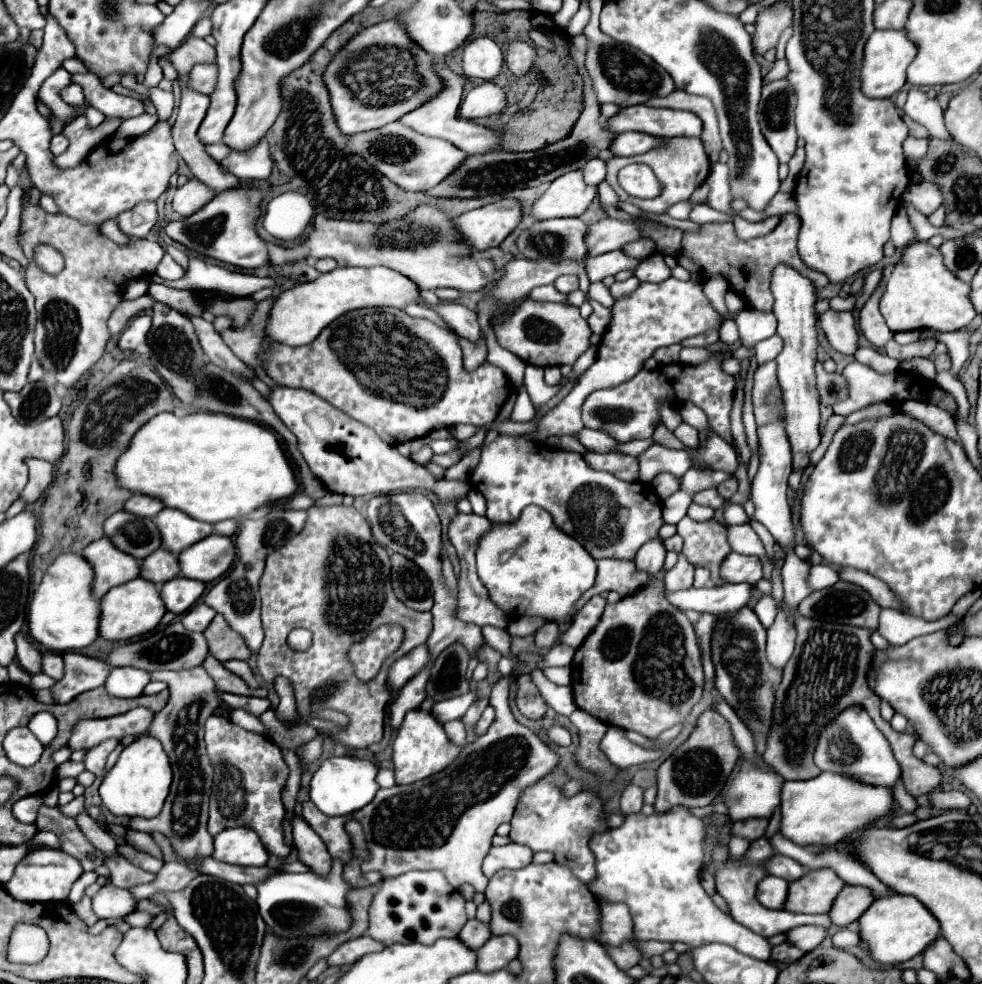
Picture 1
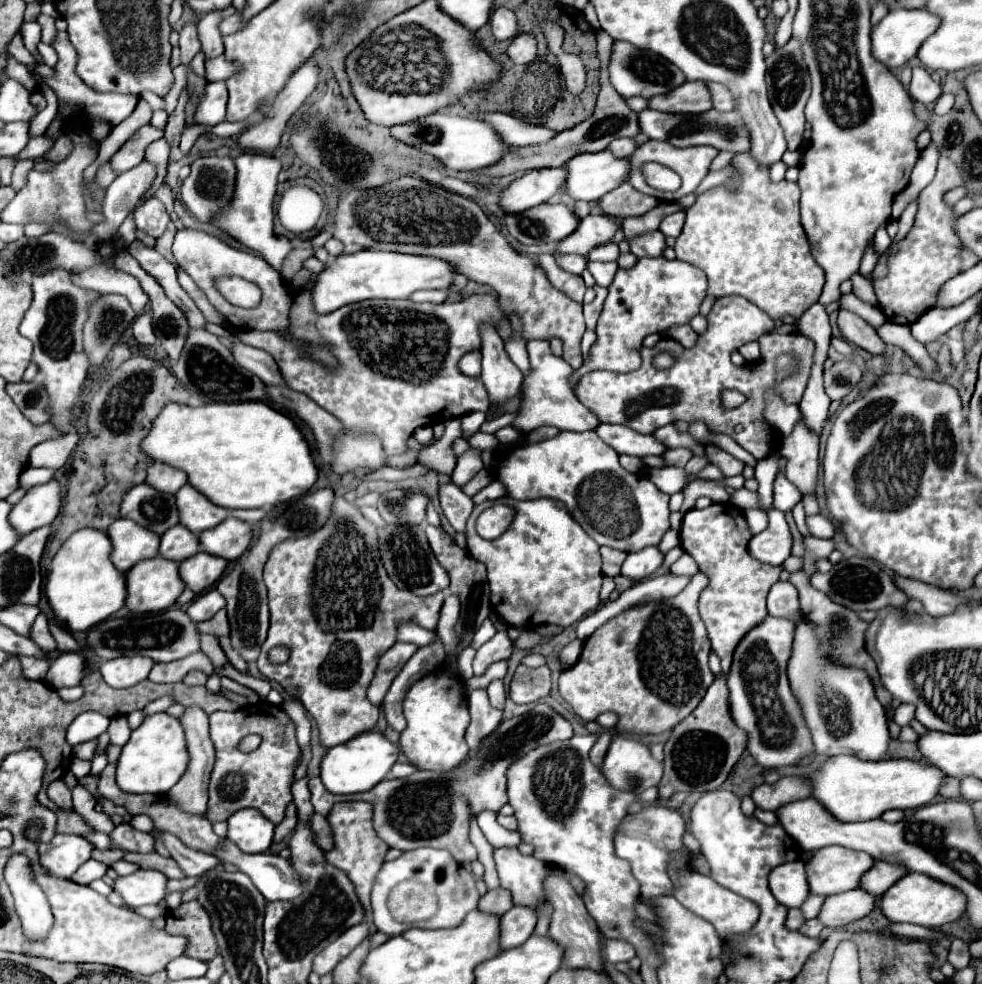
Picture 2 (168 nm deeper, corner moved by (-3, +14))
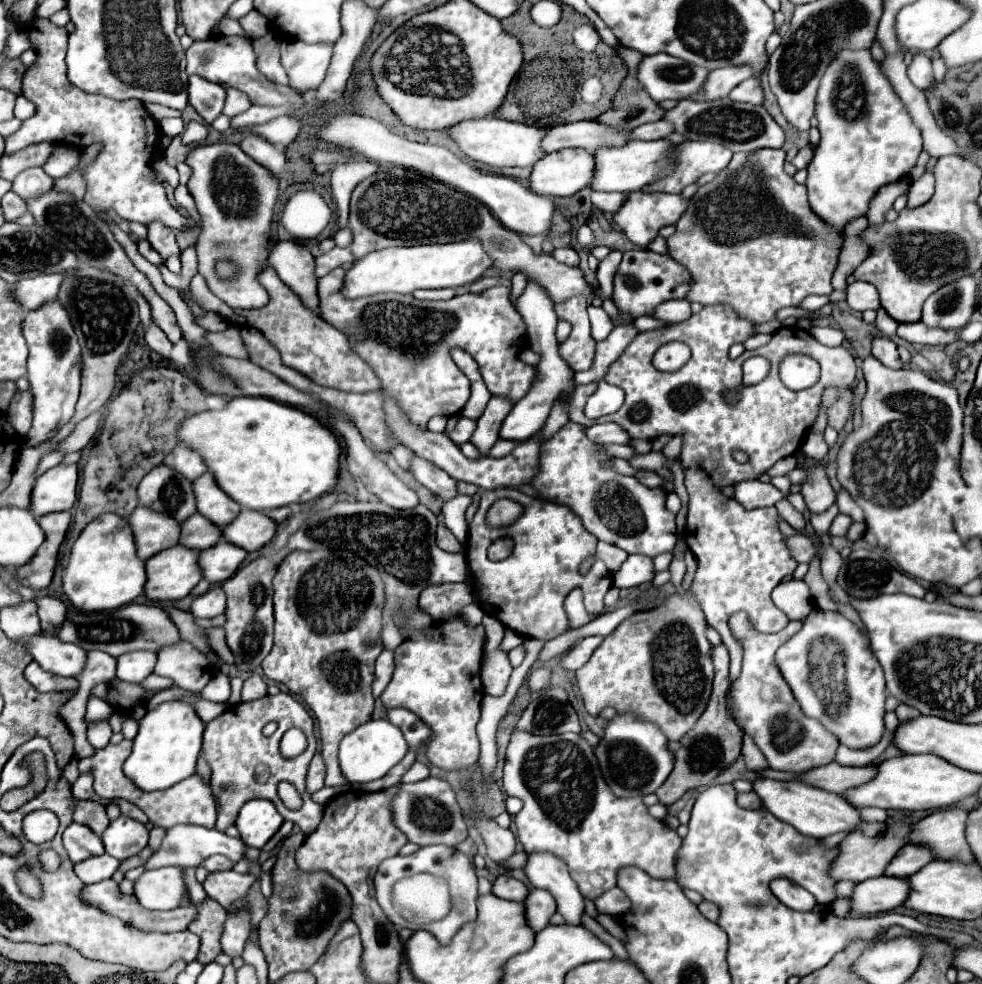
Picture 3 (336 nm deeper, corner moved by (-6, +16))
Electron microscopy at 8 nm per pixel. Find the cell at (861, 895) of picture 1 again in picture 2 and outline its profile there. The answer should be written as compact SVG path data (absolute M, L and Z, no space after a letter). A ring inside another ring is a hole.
M875 862L859 880L859 888L867 894L879 898L891 884L897 882L897 878L905 876L905 870L899 870L899 866L891 866L887 862Z

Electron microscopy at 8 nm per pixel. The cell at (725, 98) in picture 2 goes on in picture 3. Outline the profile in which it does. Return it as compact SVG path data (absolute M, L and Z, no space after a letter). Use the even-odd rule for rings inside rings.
M748 78L742 84L738 84L730 96L730 100L734 102L748 102L748 104L762 104L764 102L764 90L760 86L758 78Z

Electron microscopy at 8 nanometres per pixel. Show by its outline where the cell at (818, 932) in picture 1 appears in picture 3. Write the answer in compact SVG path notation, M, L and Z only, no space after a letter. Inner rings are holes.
M898 876L868 878L856 884L856 890L852 894L852 908L856 914L862 916L888 912L904 904L908 894L910 894L908 878L898 878Z

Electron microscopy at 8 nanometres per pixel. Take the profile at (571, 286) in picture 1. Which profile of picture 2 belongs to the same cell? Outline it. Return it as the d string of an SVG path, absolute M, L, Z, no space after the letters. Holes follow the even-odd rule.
M567 254L567 256L563 256L563 258L557 258L557 264L559 264L563 270L571 272L571 274L583 274L583 270L585 270L585 266L587 266L587 260L585 260L585 258L579 258L579 256L575 256L575 254Z

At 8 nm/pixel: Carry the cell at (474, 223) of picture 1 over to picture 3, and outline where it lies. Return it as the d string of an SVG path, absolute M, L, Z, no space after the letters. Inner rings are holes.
M586 150L550 152L534 166L530 188L542 196L572 196L590 186L594 170L594 154Z

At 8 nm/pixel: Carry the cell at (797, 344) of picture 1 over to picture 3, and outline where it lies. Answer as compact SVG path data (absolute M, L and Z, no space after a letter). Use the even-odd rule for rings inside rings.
M810 468L808 480L802 484L802 496L810 512L820 514L836 502L836 492L832 490L822 468Z

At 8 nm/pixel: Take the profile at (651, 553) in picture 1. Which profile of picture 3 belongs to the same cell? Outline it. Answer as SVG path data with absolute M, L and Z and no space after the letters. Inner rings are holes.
M632 554L620 566L620 570L614 574L614 586L616 588L632 588L632 586L650 582L652 578L654 578L652 558L642 556L642 554Z

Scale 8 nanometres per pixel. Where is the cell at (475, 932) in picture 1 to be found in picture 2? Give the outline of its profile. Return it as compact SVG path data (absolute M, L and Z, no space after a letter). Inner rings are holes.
M497 888L497 890L489 890L481 900L479 900L479 908L481 912L485 914L497 914L497 916L503 916L507 910L511 910L513 902L511 902L511 896L507 894L507 890L503 888Z

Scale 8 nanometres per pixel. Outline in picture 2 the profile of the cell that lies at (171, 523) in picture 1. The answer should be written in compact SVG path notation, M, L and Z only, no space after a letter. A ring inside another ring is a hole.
M189 484L179 488L179 492L175 494L175 504L179 512L179 524L191 530L193 534L213 528L229 516L227 508L211 504L201 492L197 492Z

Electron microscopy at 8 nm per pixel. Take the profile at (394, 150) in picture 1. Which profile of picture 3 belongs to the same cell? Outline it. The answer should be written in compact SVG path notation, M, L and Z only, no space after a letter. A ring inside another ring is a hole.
M482 118L482 120L466 120L466 124L456 124L448 134L458 142L460 150L470 156L476 162L482 162L486 166L534 166L542 156L542 138L546 134L546 128L538 126L526 126L522 122L508 122L502 118Z

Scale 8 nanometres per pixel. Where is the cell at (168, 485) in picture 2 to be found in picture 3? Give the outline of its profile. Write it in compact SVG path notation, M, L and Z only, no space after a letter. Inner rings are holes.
M178 444L174 448L174 452L170 452L164 458L164 464L168 464L170 468L178 468L178 472L182 472L188 480L196 480L198 476L202 476L208 470L204 460L200 458L200 454L192 448L188 448L186 444Z

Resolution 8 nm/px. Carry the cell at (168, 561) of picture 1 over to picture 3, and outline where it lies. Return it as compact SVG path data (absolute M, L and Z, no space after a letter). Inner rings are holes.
M198 512L182 522L180 544L190 546L192 550L198 550L198 552L206 550L214 546L220 538L222 538L222 528L212 524L208 518L204 518Z

